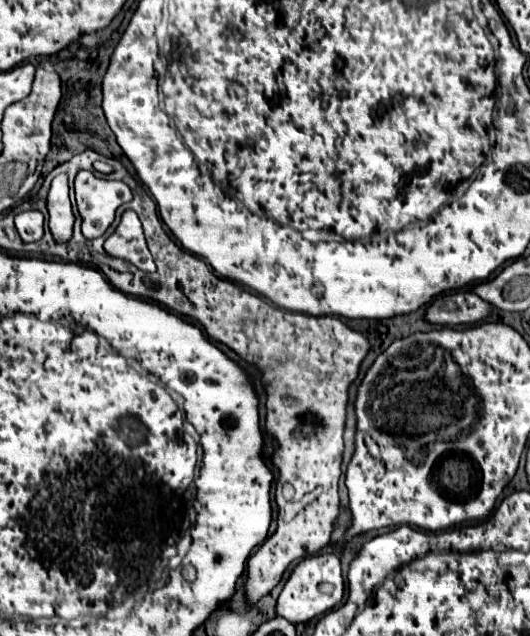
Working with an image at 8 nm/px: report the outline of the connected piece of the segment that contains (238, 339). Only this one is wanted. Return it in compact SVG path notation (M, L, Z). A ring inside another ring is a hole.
M87 149L59 169L77 173L79 169L93 169L95 161L113 163L115 171L109 177L121 179L131 187L133 201L129 201L127 207L141 217L149 251L157 261L157 271L143 273L127 261L103 261L109 257L103 249L105 239L83 239L83 249L69 251L69 261L97 265L119 291L155 301L175 313L199 321L211 339L227 345L241 359L261 371L261 383L267 393L265 429L277 443L271 463L279 471L279 483L285 481L293 485L293 497L287 499L283 487L275 489L275 503L279 509L277 529L249 559L243 587L247 605L255 607L281 581L291 561L315 555L331 543L341 509L337 483L341 477L349 385L357 379L361 361L367 357L371 343L367 335L349 329L339 317L310 316L267 305L261 297L241 285L217 277L211 265L203 259L189 251L183 253L183 249L165 233L153 199L141 189L141 183L119 167L119 163ZM81 253L89 253L91 261L77 261L83 257Z

